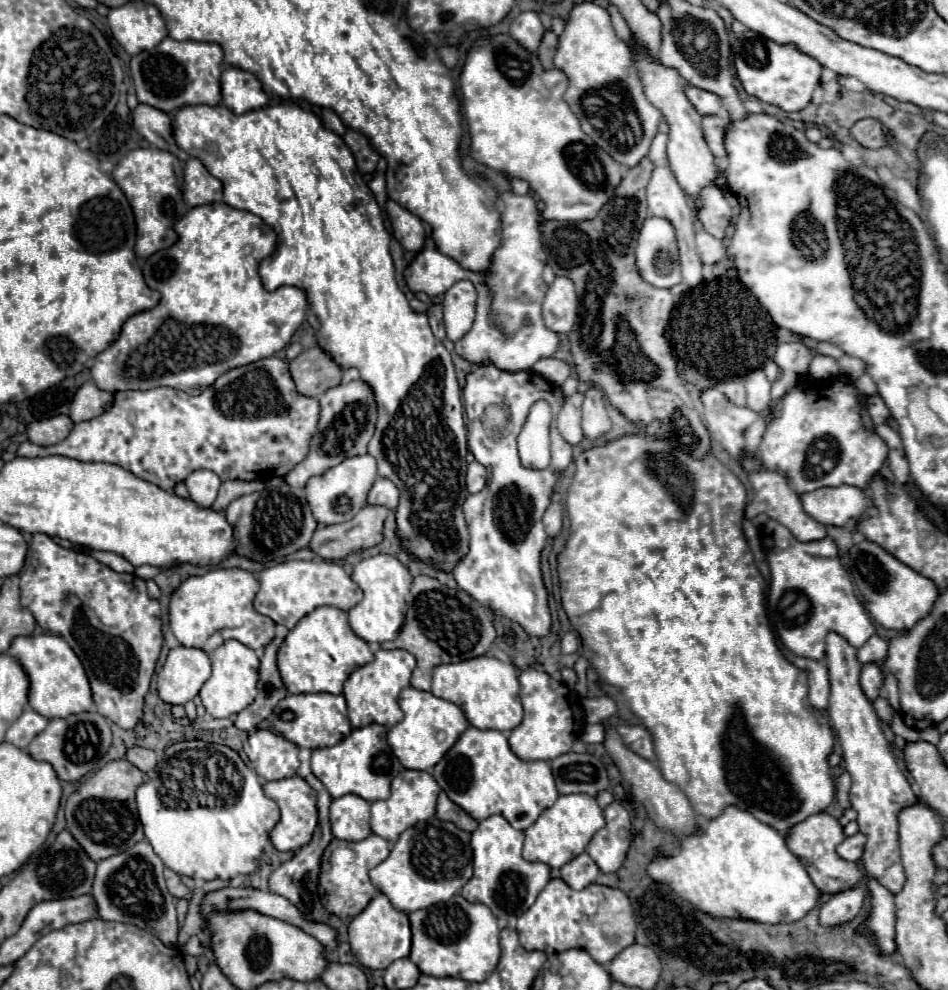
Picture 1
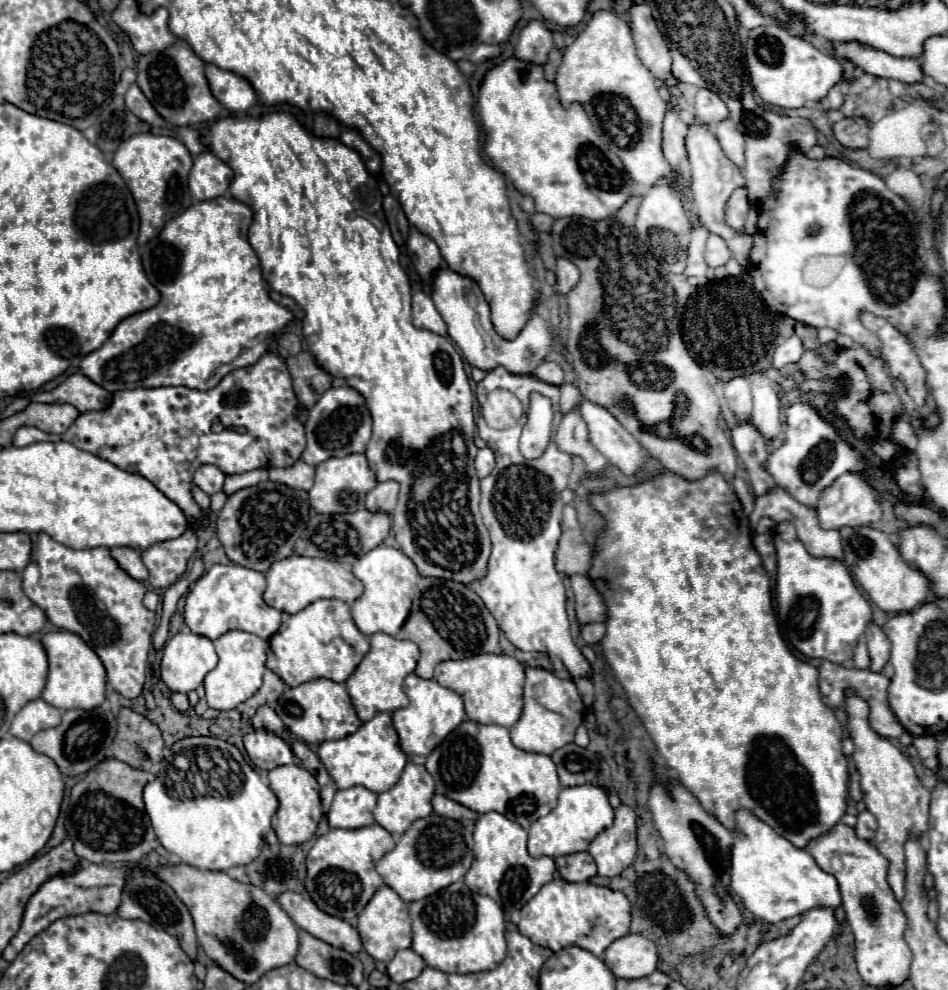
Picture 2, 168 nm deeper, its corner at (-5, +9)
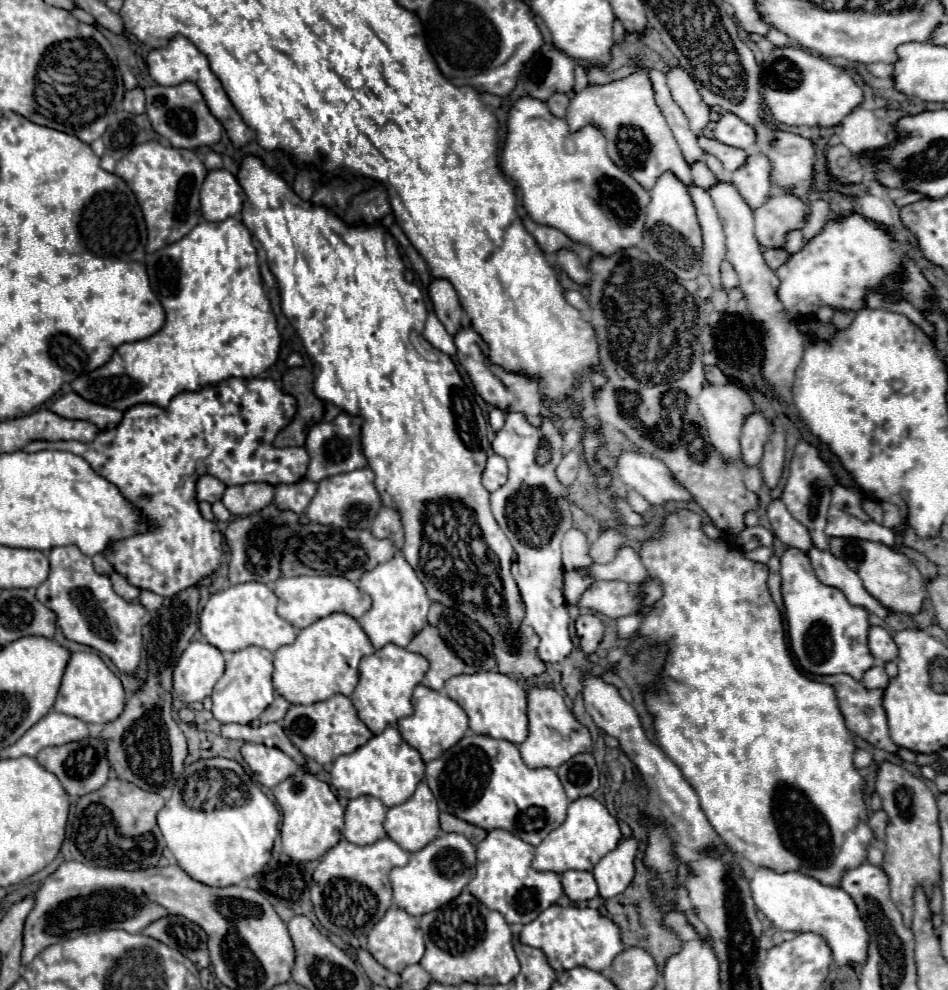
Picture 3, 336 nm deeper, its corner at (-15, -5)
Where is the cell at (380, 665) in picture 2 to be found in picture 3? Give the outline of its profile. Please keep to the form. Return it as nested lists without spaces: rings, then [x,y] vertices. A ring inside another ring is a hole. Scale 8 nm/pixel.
[[[386,644],[384,648],[376,650],[372,656],[360,660],[358,666],[358,684],[352,692],[350,700],[358,710],[358,718],[374,732],[380,734],[386,726],[396,724],[400,718],[410,716],[412,708],[412,690],[422,682],[428,670],[428,660],[420,654],[408,652],[396,644]]]

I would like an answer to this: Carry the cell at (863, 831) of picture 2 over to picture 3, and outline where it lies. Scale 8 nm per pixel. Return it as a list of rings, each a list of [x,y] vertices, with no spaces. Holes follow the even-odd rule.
[[[884,810],[872,812],[872,816],[870,816],[870,828],[876,834],[876,838],[882,842],[884,840],[884,828],[886,828],[886,812]]]

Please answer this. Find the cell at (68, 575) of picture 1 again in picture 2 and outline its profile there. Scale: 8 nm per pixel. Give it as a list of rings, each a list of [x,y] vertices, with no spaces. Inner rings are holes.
[[[40,532],[32,560],[22,570],[22,580],[26,596],[44,610],[46,618],[56,628],[78,634],[98,654],[114,692],[128,700],[142,694],[156,612],[150,612],[142,604],[146,584],[130,578],[130,574],[114,562],[110,548],[74,550]],[[116,614],[118,622],[114,620]]]

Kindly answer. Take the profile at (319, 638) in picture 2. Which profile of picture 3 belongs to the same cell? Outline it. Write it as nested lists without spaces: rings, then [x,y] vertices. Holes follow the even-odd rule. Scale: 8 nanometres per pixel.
[[[330,614],[300,630],[294,644],[274,652],[274,688],[290,704],[314,704],[334,694],[350,696],[358,684],[358,662],[370,656],[374,646],[348,614]]]

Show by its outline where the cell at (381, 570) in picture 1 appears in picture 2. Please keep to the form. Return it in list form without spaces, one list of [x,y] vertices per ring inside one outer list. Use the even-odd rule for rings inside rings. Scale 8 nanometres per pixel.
[[[380,544],[374,550],[366,552],[362,558],[358,558],[358,562],[352,566],[352,572],[364,584],[364,594],[352,604],[352,614],[354,614],[354,606],[356,606],[358,630],[366,636],[376,634],[376,632],[384,632],[390,636],[398,634],[398,630],[402,628],[402,624],[410,612],[412,590],[420,578],[416,564],[400,550]]]

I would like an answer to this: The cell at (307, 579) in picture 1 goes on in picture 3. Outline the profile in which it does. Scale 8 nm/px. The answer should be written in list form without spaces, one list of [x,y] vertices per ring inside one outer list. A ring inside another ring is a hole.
[[[282,576],[274,584],[274,594],[278,596],[278,608],[276,608],[278,616],[300,630],[334,612],[344,612],[358,620],[372,606],[370,596],[364,594],[354,582],[342,576],[296,576],[296,578]]]

